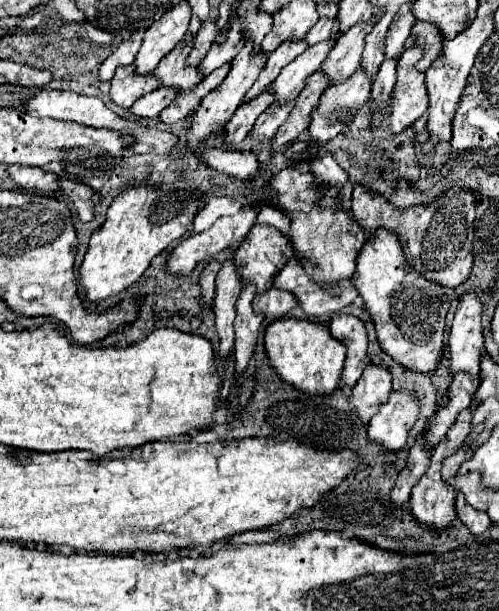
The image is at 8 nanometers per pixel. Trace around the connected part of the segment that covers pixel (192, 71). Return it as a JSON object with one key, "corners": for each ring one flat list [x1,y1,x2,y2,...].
{"corners":[[194,37,180,41,154,69,154,75,162,81,164,87,176,85,180,91,192,91,204,79,200,77,200,73,196,73,198,65,194,67,186,63,192,49,194,49]]}

